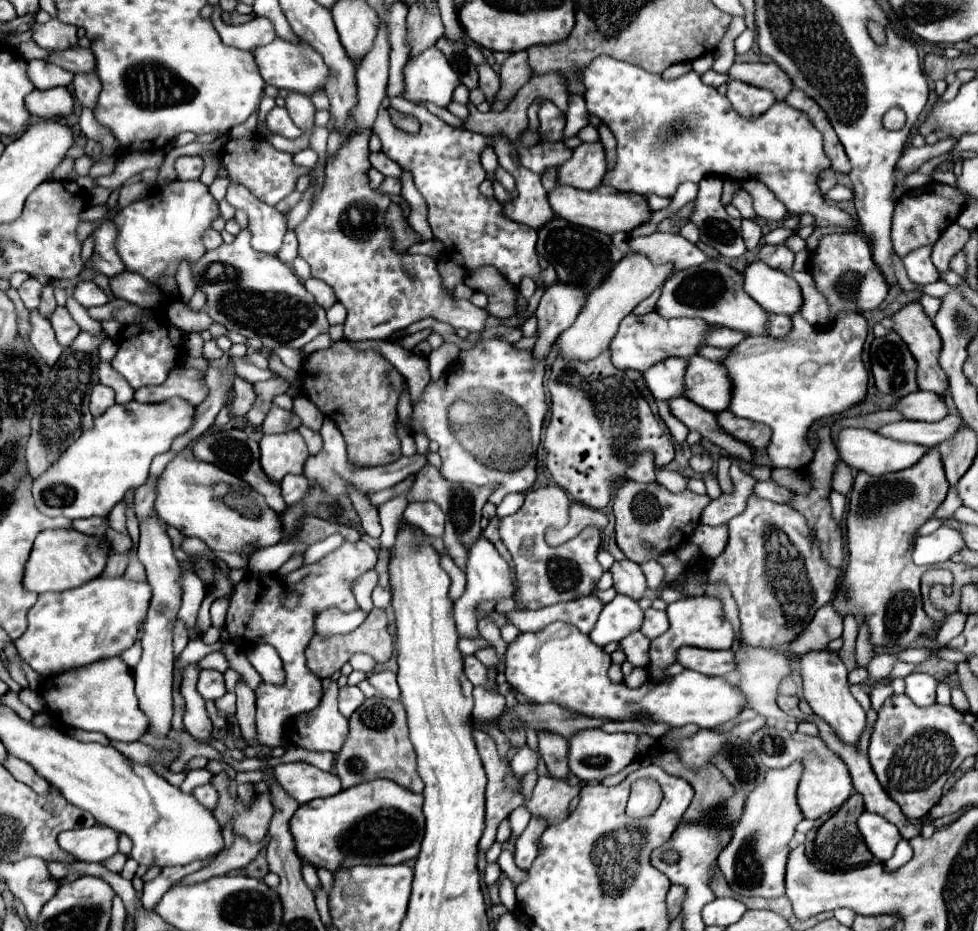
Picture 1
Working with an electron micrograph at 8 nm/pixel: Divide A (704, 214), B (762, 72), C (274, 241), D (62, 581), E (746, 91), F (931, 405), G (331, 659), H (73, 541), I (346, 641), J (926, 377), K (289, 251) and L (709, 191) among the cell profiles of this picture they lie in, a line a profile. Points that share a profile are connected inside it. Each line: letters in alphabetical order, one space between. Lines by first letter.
A L
B
C
D H
E
F
G I
J
K

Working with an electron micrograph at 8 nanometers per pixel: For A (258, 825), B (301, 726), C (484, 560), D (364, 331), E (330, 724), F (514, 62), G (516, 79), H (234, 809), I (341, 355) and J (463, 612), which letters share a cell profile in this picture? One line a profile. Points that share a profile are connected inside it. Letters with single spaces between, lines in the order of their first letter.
A H
B E
C J
D
F G
I

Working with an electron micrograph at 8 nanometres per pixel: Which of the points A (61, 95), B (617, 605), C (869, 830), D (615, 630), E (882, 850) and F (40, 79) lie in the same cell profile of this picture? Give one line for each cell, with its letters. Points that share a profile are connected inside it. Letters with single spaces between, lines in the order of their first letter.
A
B D
C E
F

